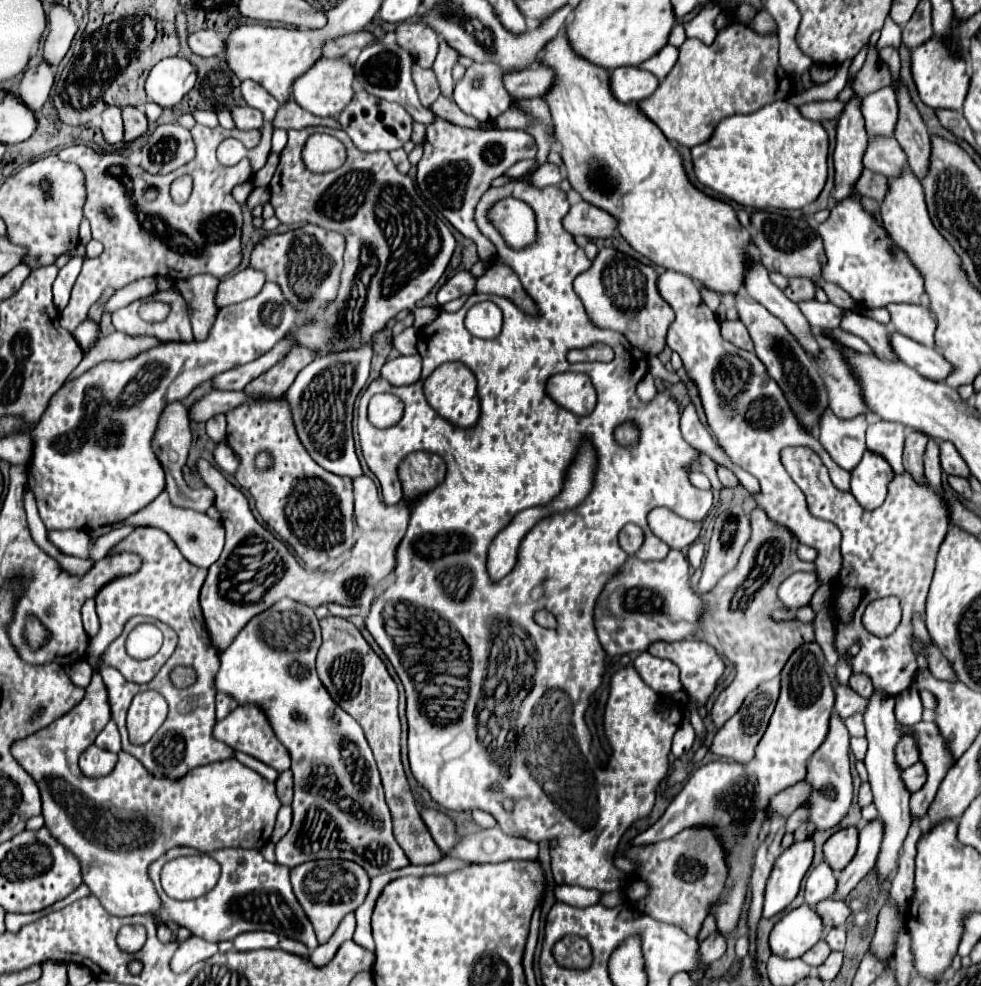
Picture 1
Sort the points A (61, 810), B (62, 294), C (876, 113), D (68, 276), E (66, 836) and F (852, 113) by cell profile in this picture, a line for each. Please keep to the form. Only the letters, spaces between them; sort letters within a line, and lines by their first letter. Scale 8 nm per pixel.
A E
B D
C
F

